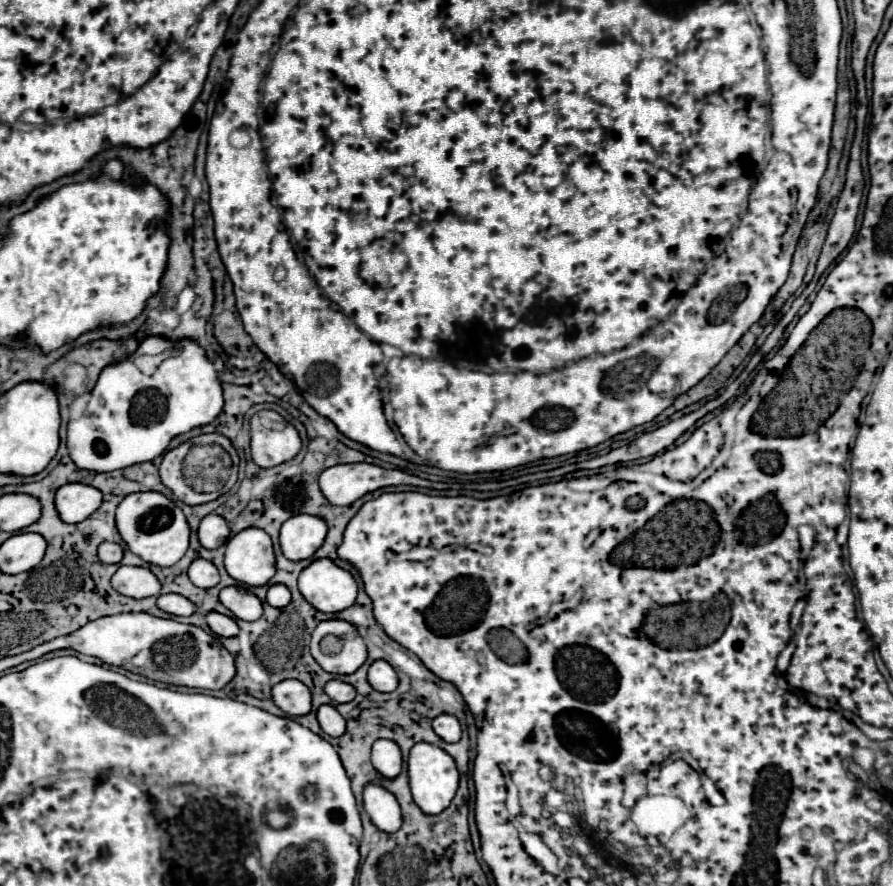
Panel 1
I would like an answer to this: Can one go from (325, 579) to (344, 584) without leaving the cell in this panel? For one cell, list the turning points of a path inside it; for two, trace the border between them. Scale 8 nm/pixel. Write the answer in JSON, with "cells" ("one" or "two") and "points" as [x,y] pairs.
{"cells":"one","points":[[333,587]]}

